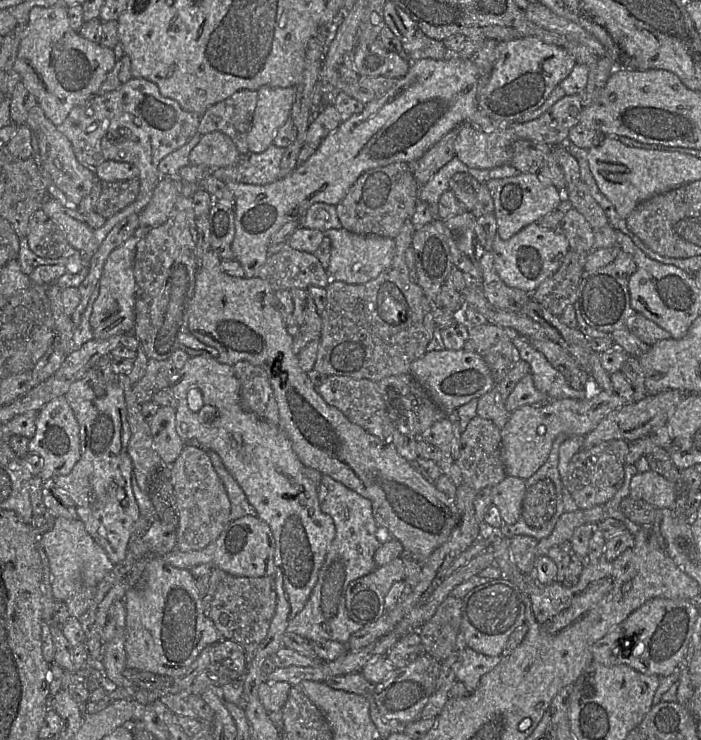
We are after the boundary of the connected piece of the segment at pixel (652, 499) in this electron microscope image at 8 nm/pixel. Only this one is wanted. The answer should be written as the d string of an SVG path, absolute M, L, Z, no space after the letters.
M652 470L638 472L630 481L630 496L644 500L658 509L673 509L676 499L676 483Z

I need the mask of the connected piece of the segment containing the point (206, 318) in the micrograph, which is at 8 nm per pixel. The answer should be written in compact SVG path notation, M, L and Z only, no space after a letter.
M208 250L200 260L198 269L196 271L194 294L189 301L187 311L185 312L185 331L191 333L205 345L215 348L217 350L216 360L222 364L233 366L238 361L248 361L253 365L260 366L266 372L274 392L279 414L278 426L290 440L292 449L301 463L305 467L310 467L319 471L322 475L330 476L334 480L342 483L347 488L355 491L362 497L370 500L372 504L373 517L378 525L378 528L381 529L386 536L398 540L402 544L405 554L409 555L413 559L416 559L420 563L424 562L437 548L439 548L448 540L452 530L456 526L458 522L456 501L449 499L444 493L439 491L433 483L430 483L428 480L426 480L410 464L410 462L399 455L395 446L390 441L383 441L380 438L368 433L359 425L352 423L338 408L329 405L322 398L322 396L316 391L313 383L310 381L308 374L301 369L298 355L293 352L292 337L288 333L287 324L273 305L274 292L275 291L271 288L269 283L258 276L251 278L239 278L228 275L221 268L221 259L213 250Z

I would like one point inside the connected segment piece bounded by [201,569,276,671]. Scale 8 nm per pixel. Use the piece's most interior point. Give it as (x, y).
(241, 608)

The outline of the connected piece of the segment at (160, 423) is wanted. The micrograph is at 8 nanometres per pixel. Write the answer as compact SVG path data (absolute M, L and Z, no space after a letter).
M160 406L151 419L145 419L149 425L153 449L161 463L170 467L182 452L185 443L176 432L175 409Z

